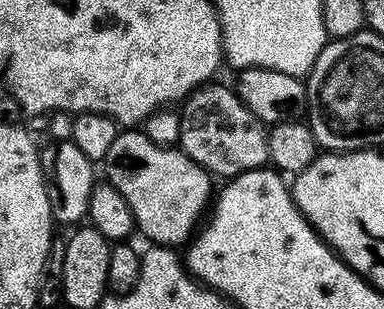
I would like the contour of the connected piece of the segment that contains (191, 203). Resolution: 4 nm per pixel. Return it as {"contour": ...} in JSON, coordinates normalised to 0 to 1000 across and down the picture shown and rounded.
{"contour":[[[331,414],[307,434],[284,492],[273,492],[263,528],[266,547],[279,560],[271,563],[276,586],[286,589],[294,608],[305,608],[315,634],[326,634],[326,660],[336,660],[346,686],[359,754],[365,761],[372,754],[393,790],[474,799],[510,754],[523,709],[542,689],[555,654],[552,566],[456,472],[411,472],[362,414]]]}

